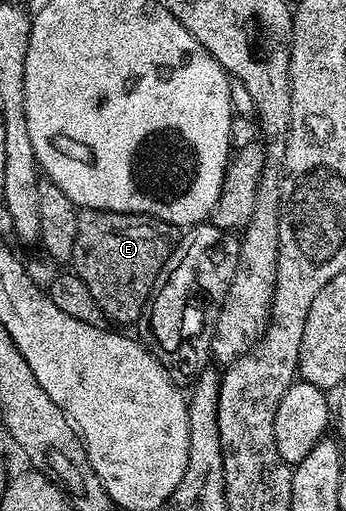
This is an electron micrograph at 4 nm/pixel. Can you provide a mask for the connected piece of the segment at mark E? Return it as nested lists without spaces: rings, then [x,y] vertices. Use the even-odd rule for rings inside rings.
[[[84,208],[76,222],[76,246],[72,246],[70,255],[72,271],[86,283],[88,294],[96,298],[96,306],[107,321],[134,326],[142,319],[156,278],[174,252],[175,243],[175,225],[155,216]]]

